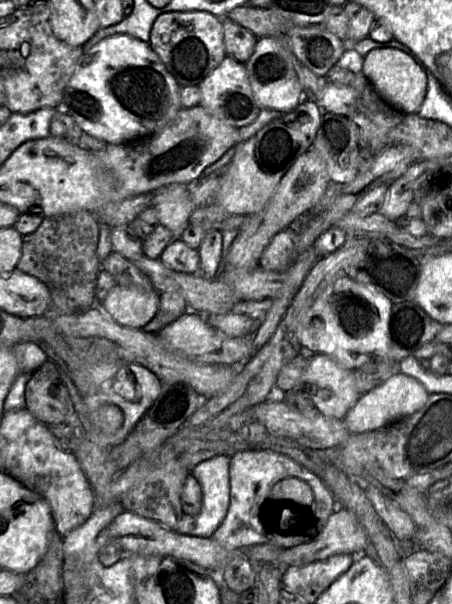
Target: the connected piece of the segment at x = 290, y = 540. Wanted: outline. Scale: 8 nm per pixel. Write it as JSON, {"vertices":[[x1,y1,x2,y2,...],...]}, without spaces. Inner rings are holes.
{"vertices":[[252,448,241,450,231,455,229,482,229,508,224,520,212,535,215,541,229,551,255,544,269,543,281,548,290,548,309,542,319,534,328,518,337,509,337,502,333,494,316,474,289,456,275,451],[294,476,310,484,313,490,314,500,312,505,305,510,305,513,308,512,308,521,305,525,294,527,294,524,298,523,297,520,294,520,292,523,287,523,279,519,279,523,287,525,286,528,279,529,276,528,275,524,271,525,270,523,270,521,273,522,270,514,276,514,276,511,279,510,278,507,273,506,273,503,278,504,278,502,271,502,272,504,268,510,267,503,270,501,268,495,273,486,279,481],[284,529,291,532,286,532]]}

